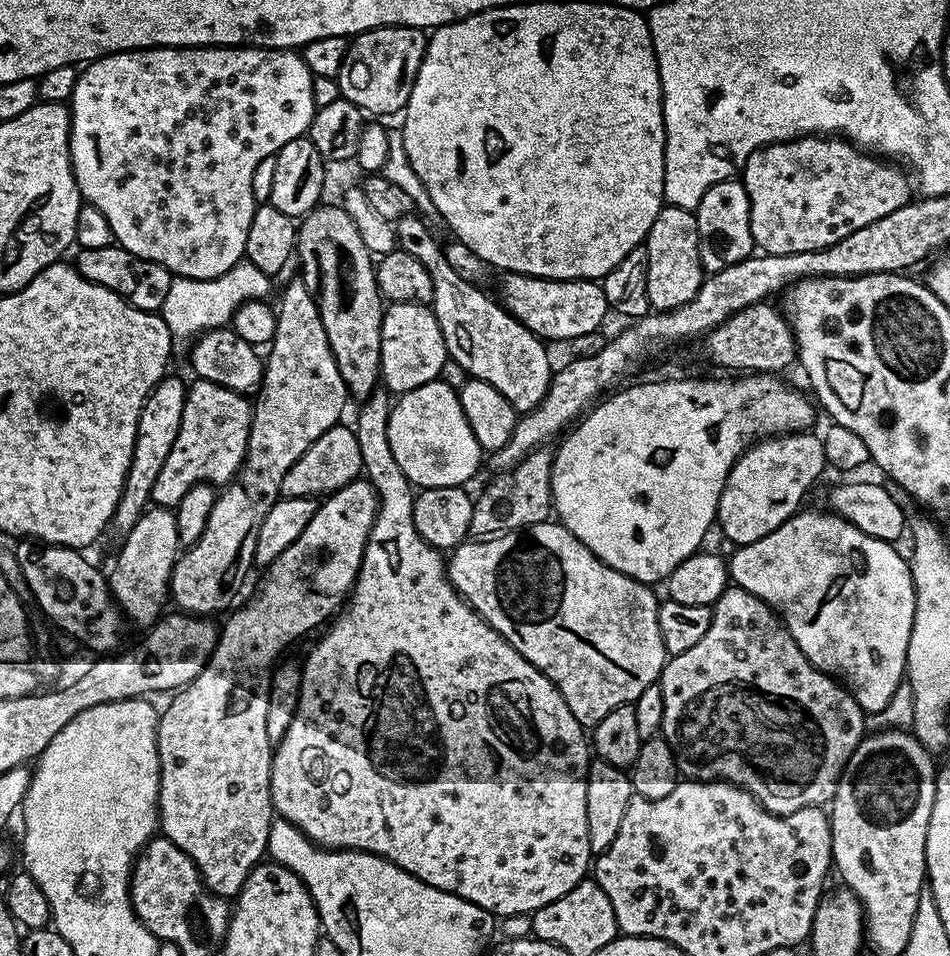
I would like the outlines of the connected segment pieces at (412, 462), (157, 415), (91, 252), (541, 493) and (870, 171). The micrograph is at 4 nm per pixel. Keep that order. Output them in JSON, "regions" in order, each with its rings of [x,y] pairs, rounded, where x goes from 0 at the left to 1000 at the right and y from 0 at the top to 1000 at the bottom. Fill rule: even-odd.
{"regions":[[[[460,395],[424,411],[418,418],[408,433],[408,461],[415,483],[423,487],[429,505],[439,512],[492,507],[497,494],[484,490],[483,481],[488,463],[497,460],[497,452],[486,433],[481,407]]],[[[175,391],[165,400],[147,430],[139,482],[131,504],[131,518],[126,520],[127,532],[151,532],[157,526],[162,504],[166,496],[171,496],[171,487],[175,487],[179,471],[183,471],[183,458],[187,458],[187,450],[192,446],[192,429],[196,425],[199,403],[194,402],[192,394],[181,392]]],[[[121,254],[102,259],[84,259],[81,265],[78,278],[86,287],[86,291],[103,299],[112,299],[112,303],[120,303],[120,308],[129,310],[145,324],[167,327],[171,316],[175,316],[179,295],[183,292],[182,286],[176,280],[172,280],[166,274],[145,270],[137,266],[137,262],[125,258]]],[[[569,467],[561,471],[552,481],[546,481],[537,492],[527,493],[509,510],[509,516],[500,520],[497,529],[497,545],[495,558],[501,563],[525,561],[527,556],[544,556],[559,548],[565,548],[578,543],[581,530],[581,479],[582,474],[576,473],[577,469]]],[[[847,140],[796,156],[781,177],[781,191],[789,207],[793,256],[811,268],[865,262],[878,257],[878,253],[886,253],[891,245],[899,245],[899,241],[907,241],[907,236],[916,236],[933,228],[933,224],[941,224],[941,220],[957,212],[958,204],[955,186],[939,172],[942,171],[932,169],[876,140]]]]}

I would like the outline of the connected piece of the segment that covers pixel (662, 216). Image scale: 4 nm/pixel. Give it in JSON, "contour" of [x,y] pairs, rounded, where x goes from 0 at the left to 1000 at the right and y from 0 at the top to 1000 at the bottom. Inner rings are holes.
{"contour":[[[700,215],[696,218],[693,228],[688,228],[682,242],[680,258],[682,260],[680,303],[683,319],[689,325],[700,326],[726,316],[726,312],[735,308],[739,292],[737,263],[735,262],[735,232],[732,221],[723,217]]]}

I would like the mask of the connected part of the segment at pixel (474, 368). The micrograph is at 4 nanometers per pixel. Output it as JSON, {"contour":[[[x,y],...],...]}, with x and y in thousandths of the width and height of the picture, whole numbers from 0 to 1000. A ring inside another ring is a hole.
{"contour":[[[433,225],[423,227],[419,232],[416,231],[415,251],[420,263],[436,266],[436,270],[440,270],[440,274],[444,274],[444,278],[448,278],[448,282],[453,287],[455,292],[453,321],[455,327],[461,333],[461,341],[465,345],[465,354],[469,358],[473,373],[496,396],[516,400],[516,404],[520,404],[520,408],[524,408],[539,422],[539,426],[543,428],[544,432],[551,433],[562,425],[566,425],[573,413],[577,411],[583,388],[583,380],[581,381],[576,366],[573,365],[576,364],[574,357],[563,351],[553,339],[540,333],[525,313],[517,314],[508,305],[511,302],[506,298],[496,297],[484,291],[469,272],[468,256],[455,248],[454,241],[445,234],[447,231],[441,225]]]}

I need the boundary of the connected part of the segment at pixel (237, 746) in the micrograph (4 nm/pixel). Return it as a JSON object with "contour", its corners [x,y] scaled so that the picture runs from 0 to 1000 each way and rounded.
{"contour":[[[383,500],[373,501],[348,516],[328,537],[322,554],[318,554],[318,559],[287,590],[281,591],[279,598],[282,599],[269,624],[262,632],[255,633],[237,651],[236,657],[234,653],[227,679],[208,709],[186,723],[180,729],[182,732],[167,746],[168,754],[164,760],[168,794],[166,862],[172,874],[183,881],[183,885],[187,885],[206,904],[215,926],[226,937],[248,938],[265,909],[280,895],[282,869],[288,857],[284,831],[288,782],[280,766],[284,700],[296,685],[294,682],[306,669],[322,664],[337,652],[340,654],[363,631],[379,599],[383,572],[387,570],[387,560],[396,545],[397,530],[396,514]]]}

